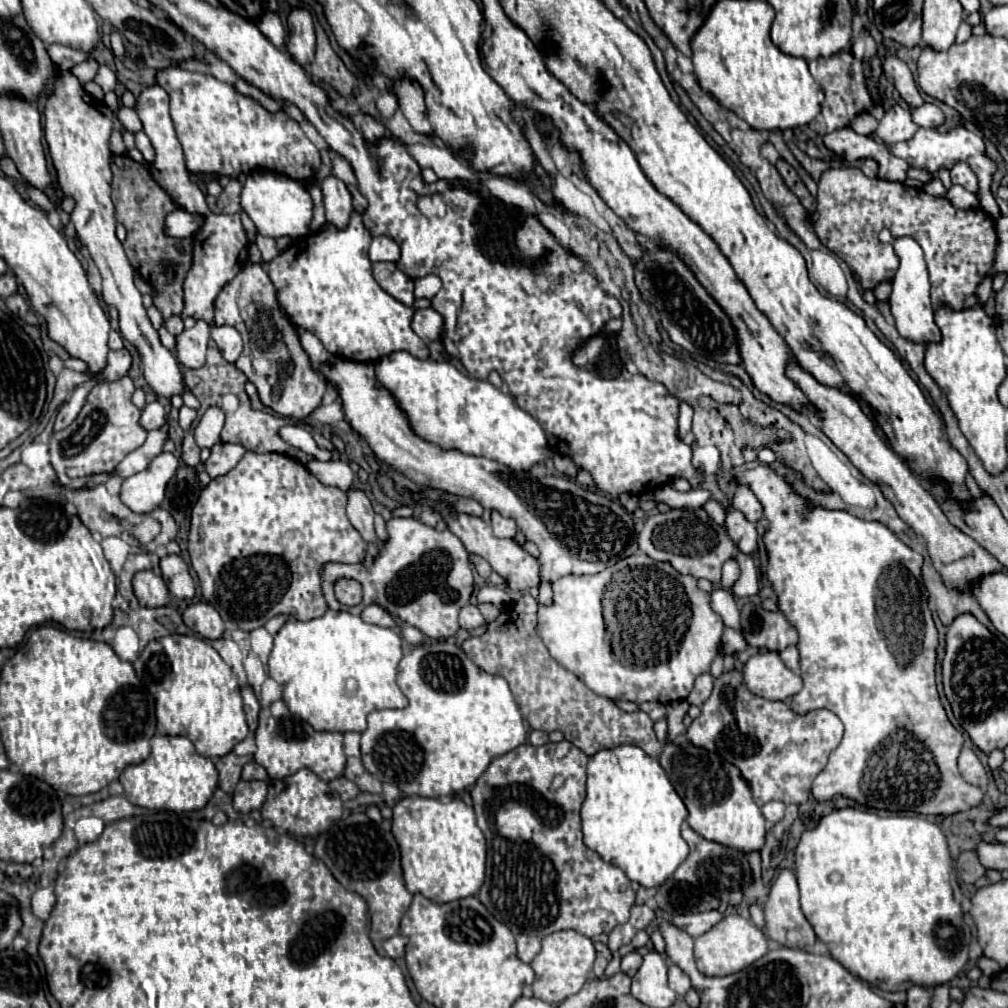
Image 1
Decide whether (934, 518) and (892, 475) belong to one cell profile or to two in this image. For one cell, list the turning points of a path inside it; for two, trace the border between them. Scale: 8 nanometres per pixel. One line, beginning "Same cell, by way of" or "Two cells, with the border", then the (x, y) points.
Same cell, by way of (912, 501), (891, 477)

